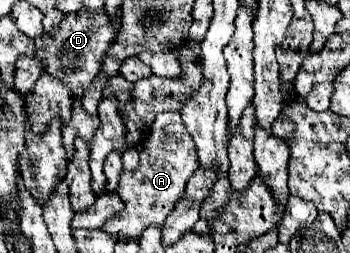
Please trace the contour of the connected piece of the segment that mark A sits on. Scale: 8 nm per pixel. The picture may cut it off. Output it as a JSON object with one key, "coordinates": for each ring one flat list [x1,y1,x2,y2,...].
{"coordinates":[[177,111,159,113,151,125,149,137,143,141,139,151,139,167,131,173,123,171,119,179,117,195,121,195,125,207,121,215,113,215,105,223,105,231,115,237,139,237,147,225,163,223,173,205,183,197,187,179,197,171,197,149,193,137,185,131]]}

